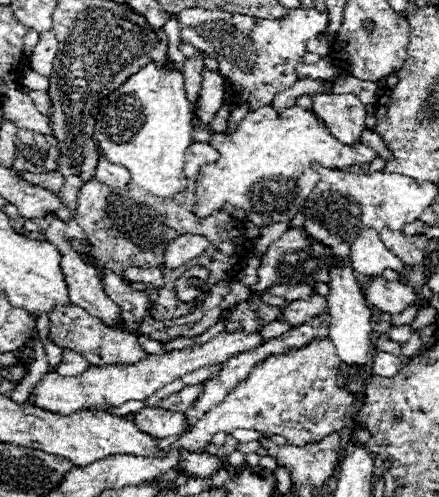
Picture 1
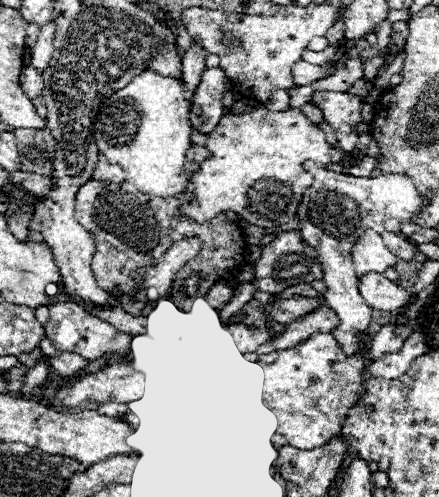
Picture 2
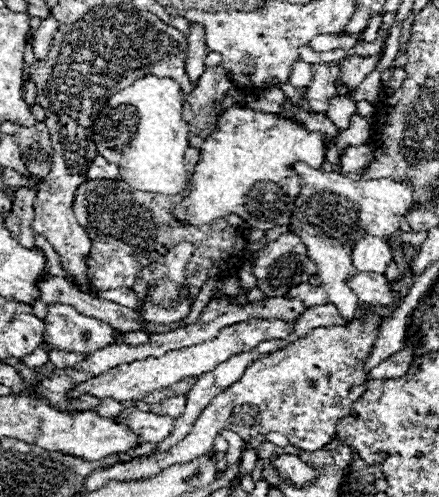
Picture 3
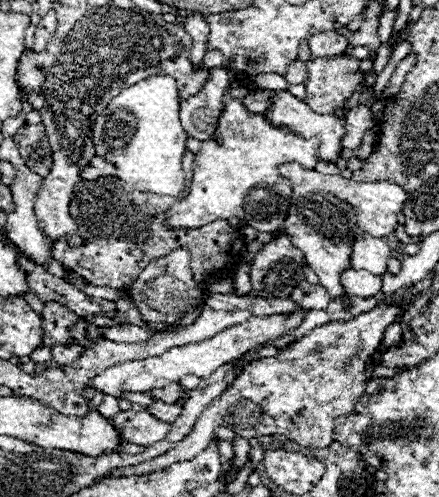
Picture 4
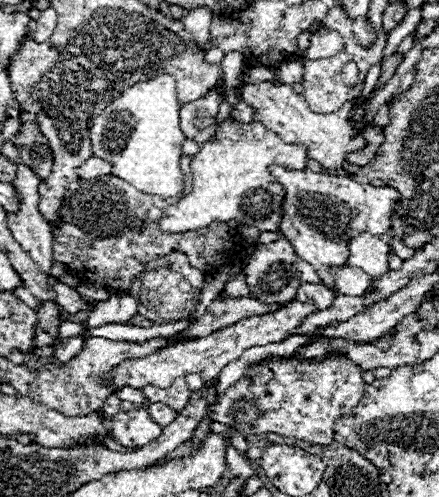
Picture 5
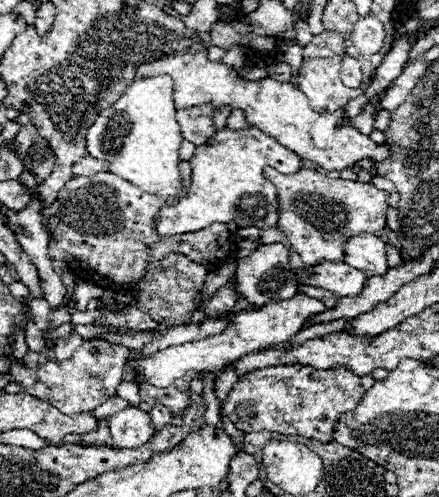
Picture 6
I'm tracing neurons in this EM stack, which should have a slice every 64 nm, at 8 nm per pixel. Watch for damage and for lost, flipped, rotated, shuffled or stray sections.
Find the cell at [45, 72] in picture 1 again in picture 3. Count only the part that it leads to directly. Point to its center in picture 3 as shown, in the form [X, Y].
[41, 44]

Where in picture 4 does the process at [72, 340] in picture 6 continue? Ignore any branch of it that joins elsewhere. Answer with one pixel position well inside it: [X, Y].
[63, 355]

